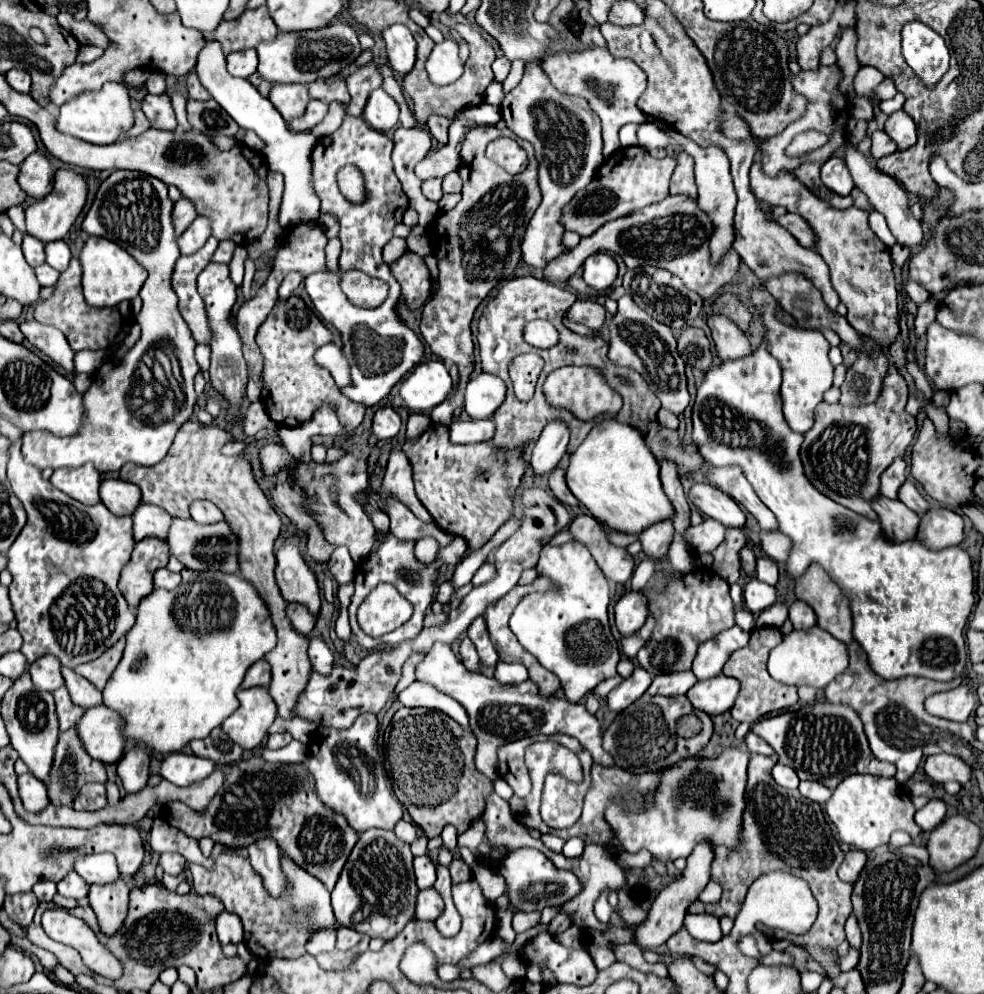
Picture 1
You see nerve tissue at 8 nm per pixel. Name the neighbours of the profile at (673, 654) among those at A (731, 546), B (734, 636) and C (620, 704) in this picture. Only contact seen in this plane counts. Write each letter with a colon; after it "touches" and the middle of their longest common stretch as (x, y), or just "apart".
A: touches (720, 576)
B: touches (706, 640)
C: touches (644, 669)

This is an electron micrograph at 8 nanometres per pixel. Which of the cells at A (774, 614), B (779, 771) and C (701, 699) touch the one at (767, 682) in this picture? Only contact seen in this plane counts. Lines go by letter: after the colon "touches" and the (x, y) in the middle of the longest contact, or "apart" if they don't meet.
A: touches (767, 626)
B: apart
C: touches (739, 687)

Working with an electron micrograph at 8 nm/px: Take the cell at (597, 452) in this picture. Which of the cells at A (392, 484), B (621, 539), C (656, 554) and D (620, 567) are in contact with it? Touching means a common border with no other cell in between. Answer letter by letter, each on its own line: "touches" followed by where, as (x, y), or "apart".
A: apart
B: touches (622, 532)
C: touches (652, 525)
D: touches (595, 518)

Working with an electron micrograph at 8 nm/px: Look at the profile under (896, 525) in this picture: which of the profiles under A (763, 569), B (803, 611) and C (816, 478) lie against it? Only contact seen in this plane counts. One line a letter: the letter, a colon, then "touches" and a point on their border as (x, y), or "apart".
A: apart
B: apart
C: touches (872, 507)

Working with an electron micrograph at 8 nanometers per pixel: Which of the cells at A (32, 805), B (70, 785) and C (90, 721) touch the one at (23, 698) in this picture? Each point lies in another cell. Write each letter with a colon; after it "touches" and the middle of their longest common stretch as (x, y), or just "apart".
A: touches (37, 777)
B: touches (52, 758)
C: apart

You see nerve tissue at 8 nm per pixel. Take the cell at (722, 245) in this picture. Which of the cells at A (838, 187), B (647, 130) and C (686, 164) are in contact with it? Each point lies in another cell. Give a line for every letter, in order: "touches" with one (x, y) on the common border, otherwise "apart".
A: apart
B: touches (667, 135)
C: touches (693, 168)

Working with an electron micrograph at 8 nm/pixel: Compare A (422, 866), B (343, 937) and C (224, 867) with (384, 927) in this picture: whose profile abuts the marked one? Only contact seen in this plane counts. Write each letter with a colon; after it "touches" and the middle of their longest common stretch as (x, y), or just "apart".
A: touches (415, 875)
B: touches (351, 927)
C: touches (330, 900)

